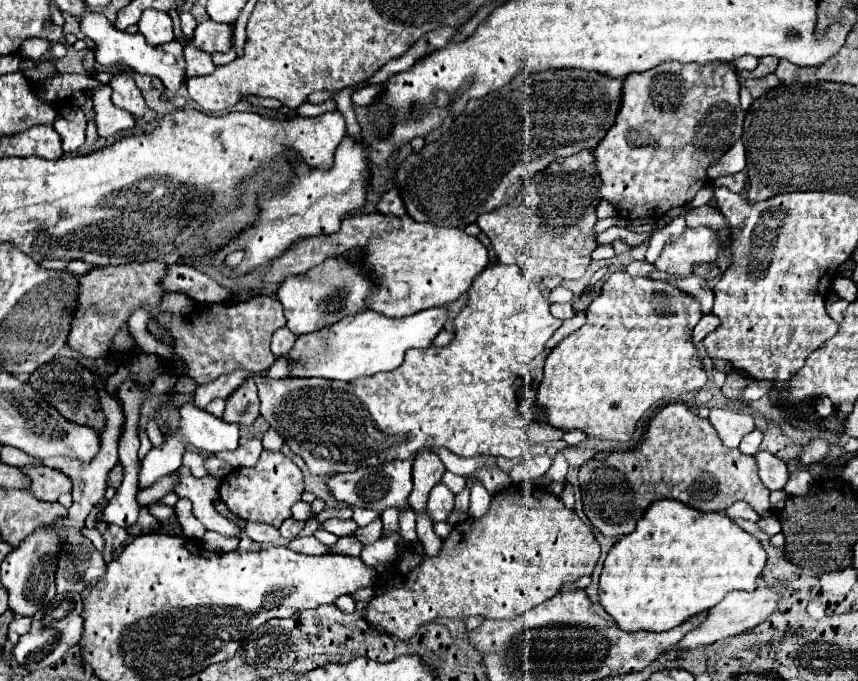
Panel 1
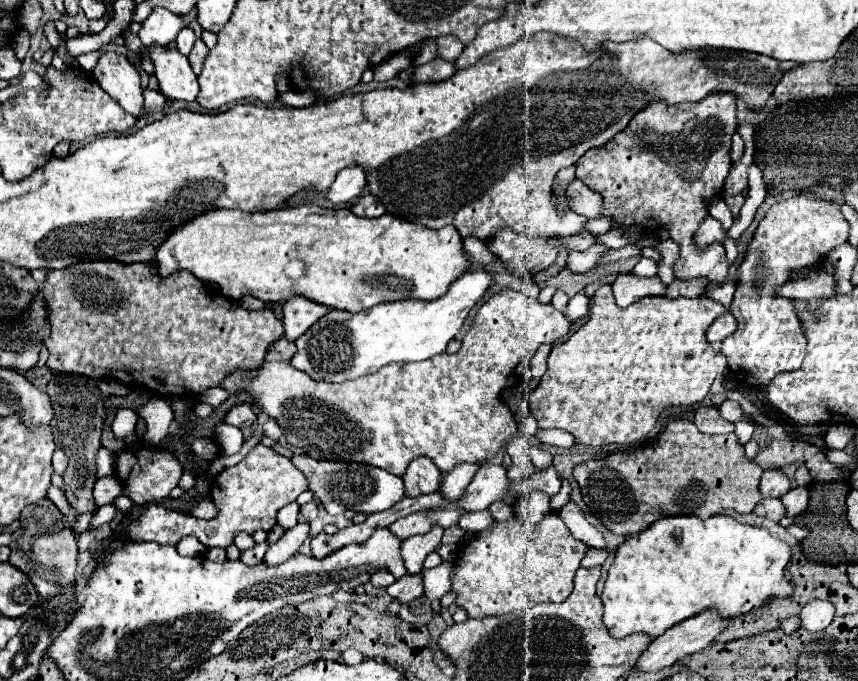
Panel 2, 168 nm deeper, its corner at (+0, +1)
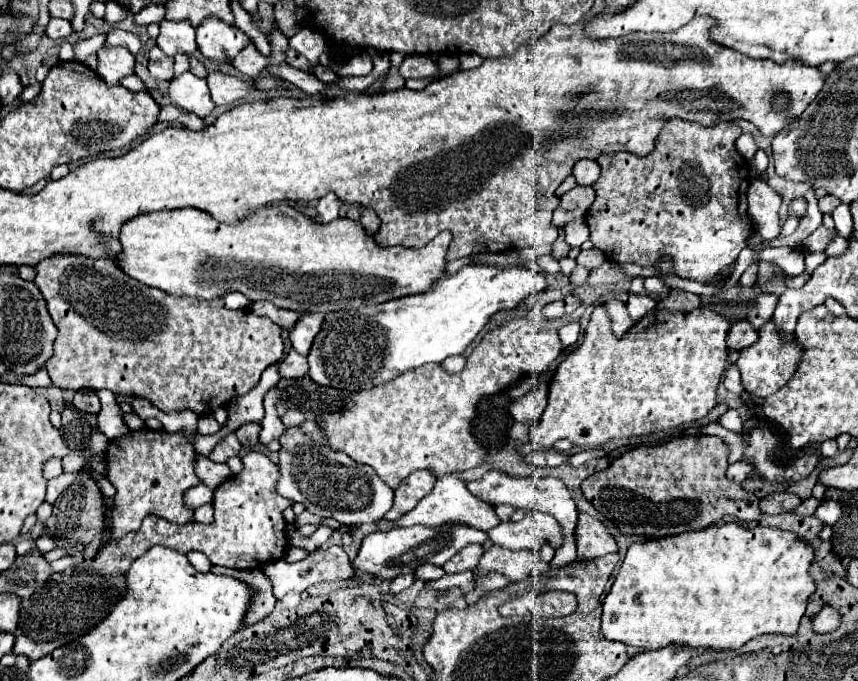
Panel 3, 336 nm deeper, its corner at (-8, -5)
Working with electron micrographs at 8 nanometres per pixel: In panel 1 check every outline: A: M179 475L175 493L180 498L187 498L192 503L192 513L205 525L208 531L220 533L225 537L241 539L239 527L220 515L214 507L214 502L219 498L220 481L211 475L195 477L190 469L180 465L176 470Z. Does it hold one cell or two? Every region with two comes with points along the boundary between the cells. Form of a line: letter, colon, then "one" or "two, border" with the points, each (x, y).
A: one

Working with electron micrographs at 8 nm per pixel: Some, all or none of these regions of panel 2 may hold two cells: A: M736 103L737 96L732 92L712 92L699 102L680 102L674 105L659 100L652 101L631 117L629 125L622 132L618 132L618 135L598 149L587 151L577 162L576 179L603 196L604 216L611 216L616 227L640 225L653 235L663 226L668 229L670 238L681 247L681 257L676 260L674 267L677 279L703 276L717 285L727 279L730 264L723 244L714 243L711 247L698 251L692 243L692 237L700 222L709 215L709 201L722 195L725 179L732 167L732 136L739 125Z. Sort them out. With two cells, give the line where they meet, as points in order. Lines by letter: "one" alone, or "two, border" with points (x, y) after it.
A: one

